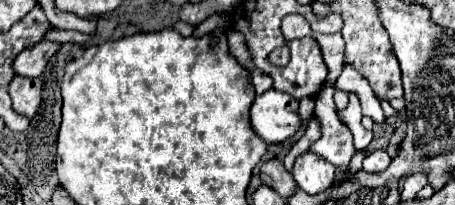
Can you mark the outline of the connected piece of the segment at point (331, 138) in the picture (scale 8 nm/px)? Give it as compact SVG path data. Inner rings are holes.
M324 86L324 90L316 98L316 118L322 124L322 136L316 144L312 144L312 152L326 158L336 168L348 168L352 156L356 154L356 148L352 144L350 130L338 120L336 116L336 104L334 104L334 88Z

